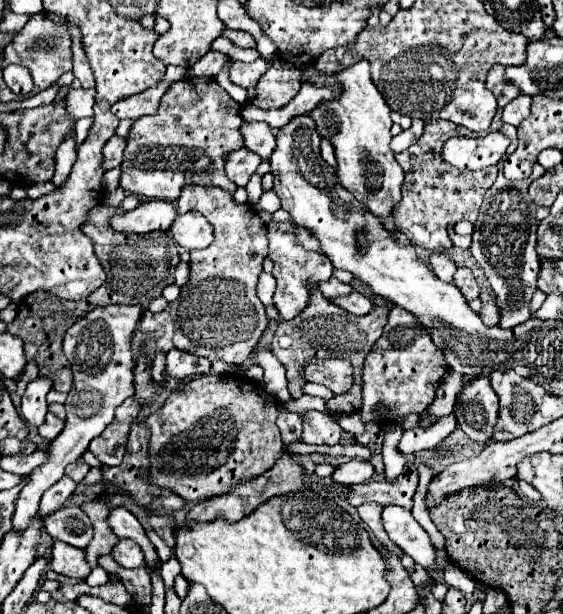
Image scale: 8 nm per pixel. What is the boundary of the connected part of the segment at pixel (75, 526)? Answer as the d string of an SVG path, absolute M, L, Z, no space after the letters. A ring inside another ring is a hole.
M66 505L46 517L46 533L68 545L86 549L92 541L92 525L78 505Z

